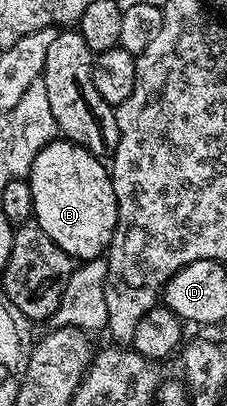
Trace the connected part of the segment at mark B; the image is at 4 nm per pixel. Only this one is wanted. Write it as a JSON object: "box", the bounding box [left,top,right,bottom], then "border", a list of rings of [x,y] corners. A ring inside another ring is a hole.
{"box":[27,138,117,262],"border":[[[54,138],[50,144],[44,144],[39,150],[27,177],[33,195],[33,220],[67,255],[81,262],[93,260],[108,249],[117,225],[113,178],[110,169],[101,164],[104,163],[98,157],[92,156],[72,140]]]}

